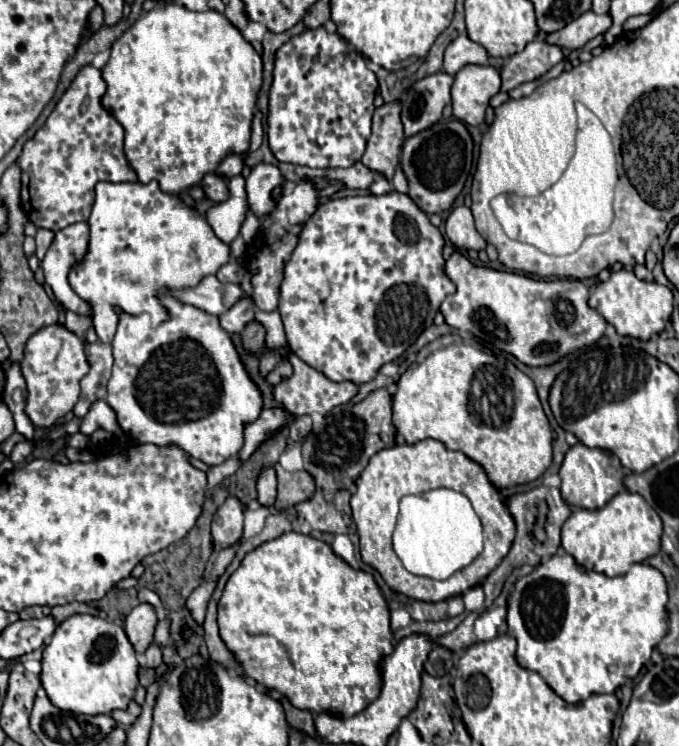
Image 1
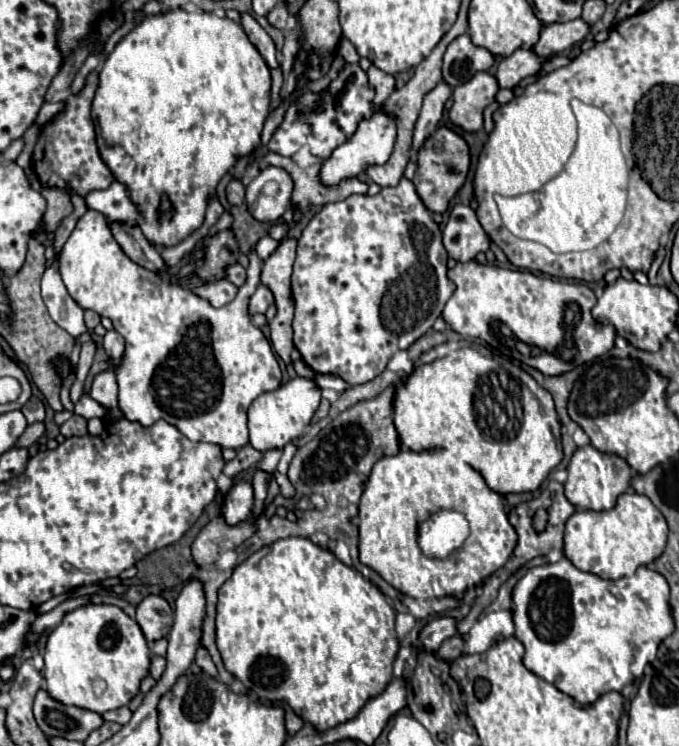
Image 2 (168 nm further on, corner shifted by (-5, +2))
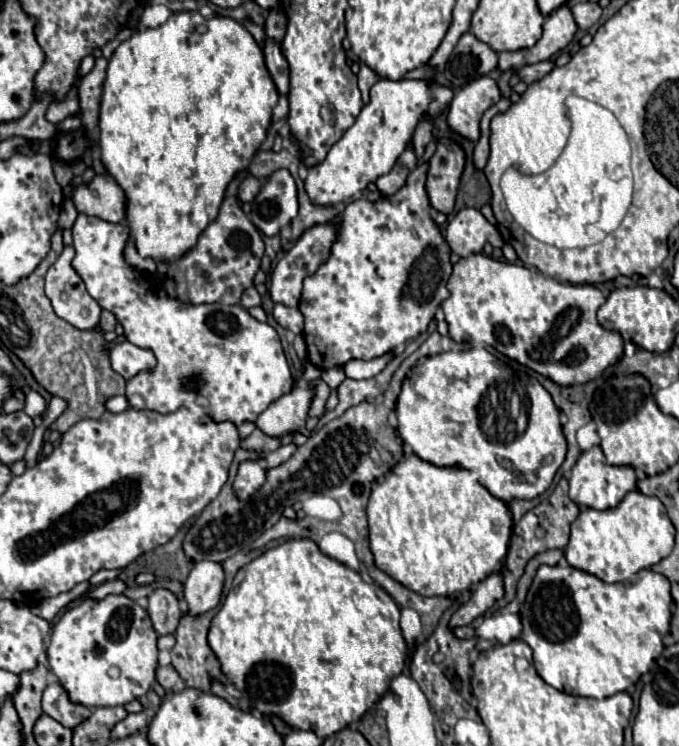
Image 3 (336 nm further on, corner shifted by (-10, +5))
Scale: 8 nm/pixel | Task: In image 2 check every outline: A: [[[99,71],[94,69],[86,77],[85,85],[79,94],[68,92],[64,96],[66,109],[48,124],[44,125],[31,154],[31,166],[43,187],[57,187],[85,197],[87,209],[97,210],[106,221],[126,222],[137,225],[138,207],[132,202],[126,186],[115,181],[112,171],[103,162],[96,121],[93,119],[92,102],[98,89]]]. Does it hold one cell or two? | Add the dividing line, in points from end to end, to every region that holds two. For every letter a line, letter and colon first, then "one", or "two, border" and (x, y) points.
A: two, border (114, 181), (101, 189), (92, 189), (85, 197)

